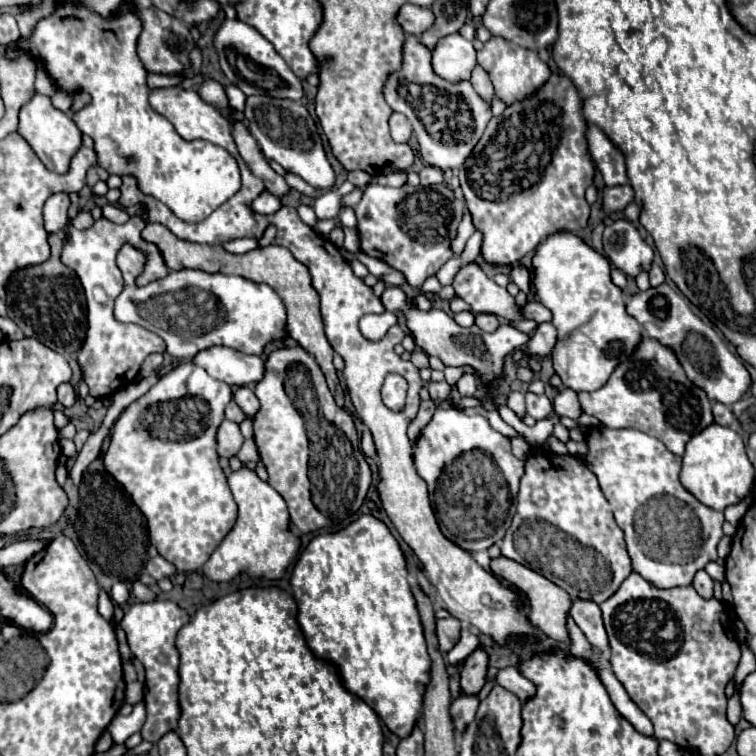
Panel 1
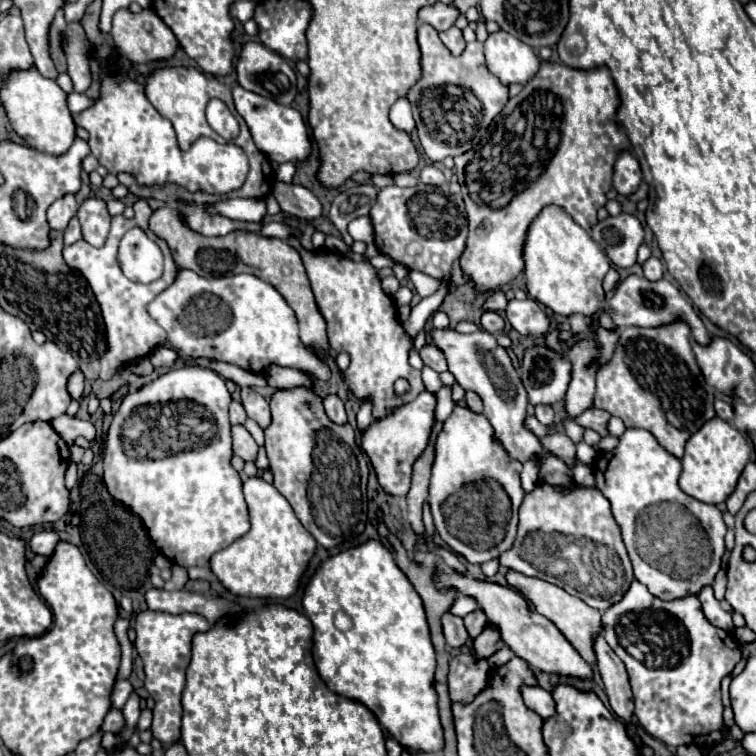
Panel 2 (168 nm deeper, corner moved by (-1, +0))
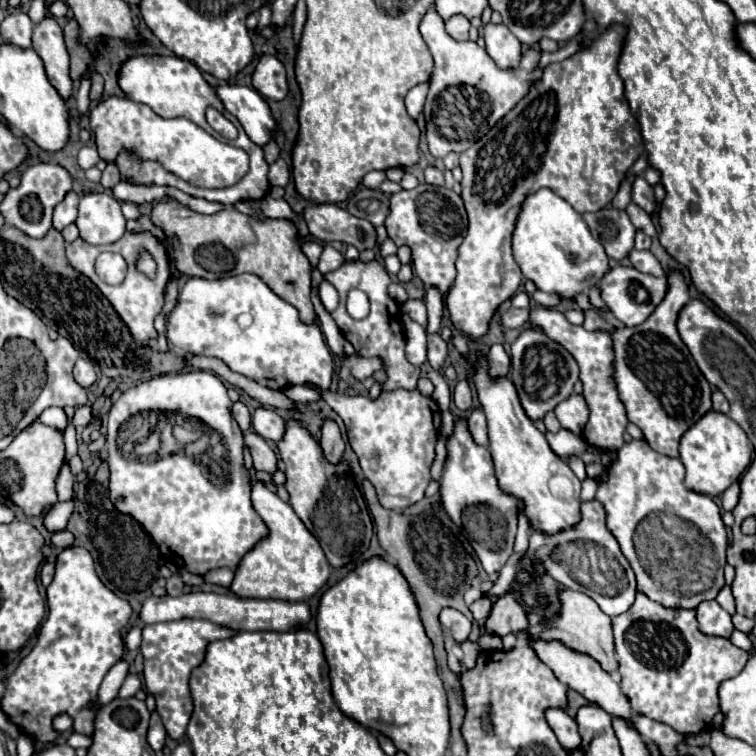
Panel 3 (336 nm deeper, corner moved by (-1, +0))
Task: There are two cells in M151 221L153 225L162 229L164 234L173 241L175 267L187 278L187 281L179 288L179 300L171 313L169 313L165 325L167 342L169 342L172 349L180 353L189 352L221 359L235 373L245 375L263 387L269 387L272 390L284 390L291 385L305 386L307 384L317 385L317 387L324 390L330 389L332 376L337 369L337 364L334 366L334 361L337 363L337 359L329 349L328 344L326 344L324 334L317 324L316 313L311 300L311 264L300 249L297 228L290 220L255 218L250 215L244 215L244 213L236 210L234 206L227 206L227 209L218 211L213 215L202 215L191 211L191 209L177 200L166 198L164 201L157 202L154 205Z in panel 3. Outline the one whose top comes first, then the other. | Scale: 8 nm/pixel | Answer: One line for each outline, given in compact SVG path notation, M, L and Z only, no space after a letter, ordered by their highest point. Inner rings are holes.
M166 198L154 205L151 221L173 241L175 267L186 278L201 277L215 280L235 277L241 273L253 273L260 277L276 295L296 307L302 323L317 323L311 300L311 264L300 249L297 228L290 220L255 218L244 215L234 206L227 206L227 209L213 215L202 215L191 211L177 200Z
M241 273L222 279L187 278L179 288L179 300L167 317L166 338L170 347L183 353L189 352L224 361L232 371L245 375L263 387L284 390L291 385L314 384L329 390L337 369L336 356L329 349L324 334L317 323L304 324L298 310L276 295L260 277L253 273Z

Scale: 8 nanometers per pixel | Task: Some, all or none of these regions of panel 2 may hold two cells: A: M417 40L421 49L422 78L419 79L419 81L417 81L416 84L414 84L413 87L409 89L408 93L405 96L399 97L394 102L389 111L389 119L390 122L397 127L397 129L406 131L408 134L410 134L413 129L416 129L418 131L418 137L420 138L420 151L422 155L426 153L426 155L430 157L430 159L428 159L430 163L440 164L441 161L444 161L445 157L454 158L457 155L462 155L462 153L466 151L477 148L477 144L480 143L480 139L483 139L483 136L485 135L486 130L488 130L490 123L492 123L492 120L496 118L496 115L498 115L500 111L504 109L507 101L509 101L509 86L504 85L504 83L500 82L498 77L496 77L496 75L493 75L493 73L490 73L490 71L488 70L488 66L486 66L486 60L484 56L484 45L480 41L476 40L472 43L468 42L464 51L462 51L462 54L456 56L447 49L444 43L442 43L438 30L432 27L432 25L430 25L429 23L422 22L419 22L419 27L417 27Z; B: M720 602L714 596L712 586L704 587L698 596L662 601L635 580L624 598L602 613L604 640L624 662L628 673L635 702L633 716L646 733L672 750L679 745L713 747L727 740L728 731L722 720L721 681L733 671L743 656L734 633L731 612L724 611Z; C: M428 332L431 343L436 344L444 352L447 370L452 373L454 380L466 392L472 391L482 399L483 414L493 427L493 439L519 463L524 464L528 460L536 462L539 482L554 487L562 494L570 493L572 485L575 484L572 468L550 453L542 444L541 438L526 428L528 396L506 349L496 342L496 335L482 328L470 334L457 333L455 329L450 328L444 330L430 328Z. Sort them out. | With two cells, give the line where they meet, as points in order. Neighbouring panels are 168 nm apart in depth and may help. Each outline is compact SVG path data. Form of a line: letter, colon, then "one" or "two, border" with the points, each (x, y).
A: two, border (405, 95), (411, 107), (415, 128)
B: two, border (697, 596), (703, 616), (714, 626), (733, 633)
C: one

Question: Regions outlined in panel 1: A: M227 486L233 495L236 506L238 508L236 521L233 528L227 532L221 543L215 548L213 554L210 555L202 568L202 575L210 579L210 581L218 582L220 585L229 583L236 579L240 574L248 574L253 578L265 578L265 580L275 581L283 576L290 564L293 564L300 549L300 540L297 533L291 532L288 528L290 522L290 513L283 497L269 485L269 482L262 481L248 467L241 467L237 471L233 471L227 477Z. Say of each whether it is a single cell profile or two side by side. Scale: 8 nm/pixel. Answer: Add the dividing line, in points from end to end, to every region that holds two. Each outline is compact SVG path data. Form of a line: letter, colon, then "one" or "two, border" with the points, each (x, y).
A: one

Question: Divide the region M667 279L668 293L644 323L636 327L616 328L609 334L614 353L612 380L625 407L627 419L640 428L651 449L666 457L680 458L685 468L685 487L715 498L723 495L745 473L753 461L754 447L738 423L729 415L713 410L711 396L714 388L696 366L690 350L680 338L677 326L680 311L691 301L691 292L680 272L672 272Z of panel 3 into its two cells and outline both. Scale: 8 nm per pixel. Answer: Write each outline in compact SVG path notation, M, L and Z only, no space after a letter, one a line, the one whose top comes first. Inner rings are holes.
M672 272L667 279L668 293L644 323L636 327L616 328L609 334L614 353L612 380L618 392L618 398L625 407L627 419L640 428L644 440L651 449L666 457L679 458L682 435L704 415L713 411L711 396L714 388L696 366L696 361L692 358L690 350L680 338L678 331L678 315L692 298L689 287L680 272Z
M710 411L682 435L679 458L685 468L685 487L689 491L718 497L741 478L753 461L754 447L744 430L724 413Z

